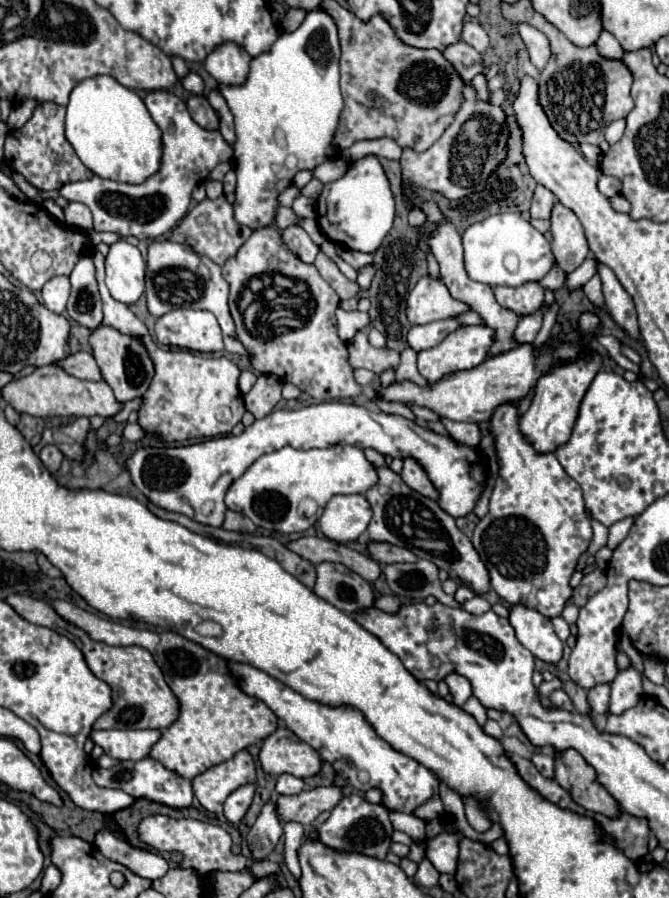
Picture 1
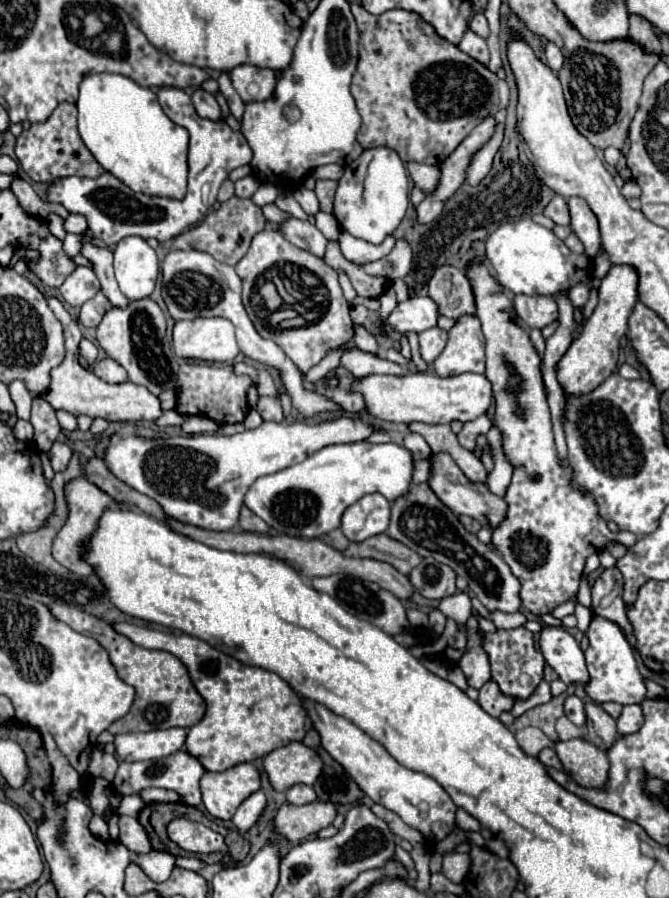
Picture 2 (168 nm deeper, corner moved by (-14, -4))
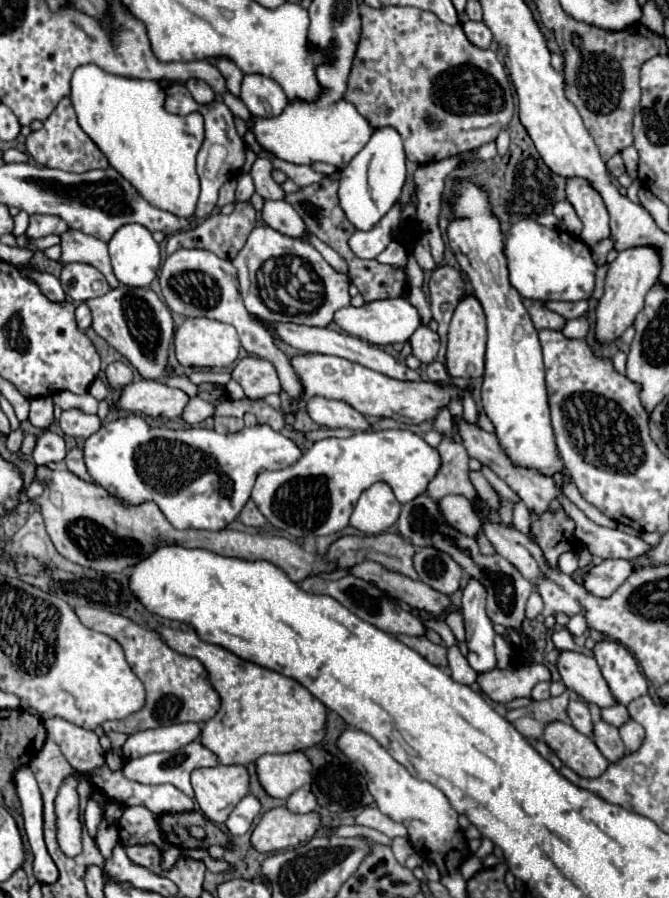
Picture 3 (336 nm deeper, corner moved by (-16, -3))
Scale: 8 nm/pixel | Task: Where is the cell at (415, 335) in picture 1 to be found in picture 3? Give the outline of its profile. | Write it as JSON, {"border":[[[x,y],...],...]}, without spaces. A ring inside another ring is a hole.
{"border":[[[420,326],[412,338],[410,338],[410,344],[412,344],[412,354],[424,362],[424,364],[430,364],[436,360],[436,354],[440,350],[440,336],[438,332],[430,330],[428,326]]]}

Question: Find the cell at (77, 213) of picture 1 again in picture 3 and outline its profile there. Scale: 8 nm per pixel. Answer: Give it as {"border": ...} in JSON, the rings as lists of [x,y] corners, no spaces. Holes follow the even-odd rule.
{"border":[[[34,214],[30,216],[30,226],[26,230],[28,238],[42,238],[48,234],[64,234],[64,230],[70,230],[70,226],[60,216],[50,214]]]}

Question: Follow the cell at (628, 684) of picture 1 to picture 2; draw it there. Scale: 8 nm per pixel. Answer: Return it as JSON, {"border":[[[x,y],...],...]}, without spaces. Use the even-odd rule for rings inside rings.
{"border":[[[626,705],[622,715],[618,717],[618,735],[620,737],[632,735],[642,727],[642,723],[644,723],[644,715],[640,705]]]}

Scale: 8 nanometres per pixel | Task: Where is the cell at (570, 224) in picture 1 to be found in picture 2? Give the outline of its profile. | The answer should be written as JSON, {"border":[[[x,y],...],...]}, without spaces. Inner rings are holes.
{"border":[[[570,197],[568,199],[570,217],[572,217],[572,231],[582,239],[588,257],[596,257],[596,251],[600,247],[600,231],[598,231],[598,219],[588,207],[588,203],[582,197]]]}

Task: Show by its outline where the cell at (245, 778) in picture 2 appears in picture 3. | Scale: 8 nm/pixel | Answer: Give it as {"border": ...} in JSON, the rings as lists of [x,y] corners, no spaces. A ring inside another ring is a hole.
{"border":[[[214,766],[192,772],[196,802],[206,818],[224,824],[236,804],[248,794],[250,774],[246,766]]]}

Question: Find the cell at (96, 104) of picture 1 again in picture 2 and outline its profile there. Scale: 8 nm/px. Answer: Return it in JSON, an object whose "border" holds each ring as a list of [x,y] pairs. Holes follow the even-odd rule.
{"border":[[[118,73],[86,75],[80,83],[78,133],[96,161],[132,191],[182,199],[188,185],[188,129],[166,117],[156,95]]]}

